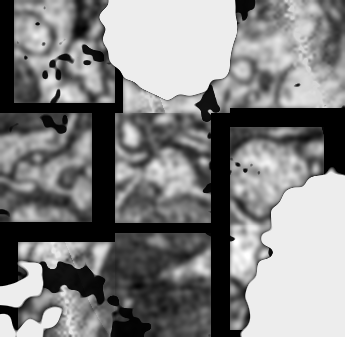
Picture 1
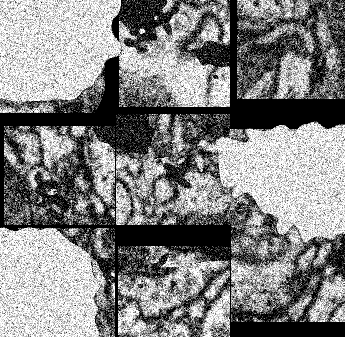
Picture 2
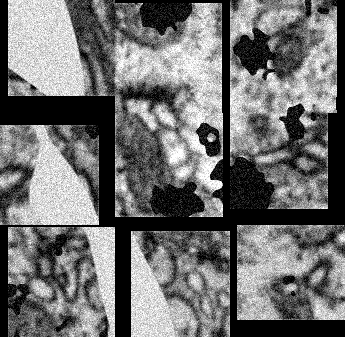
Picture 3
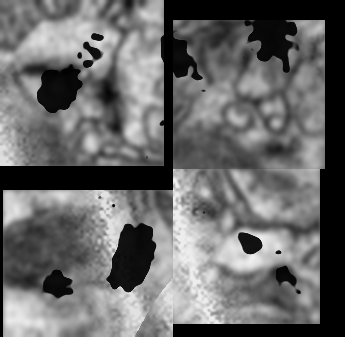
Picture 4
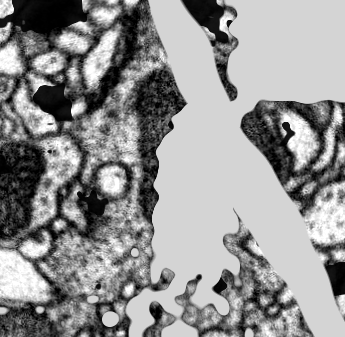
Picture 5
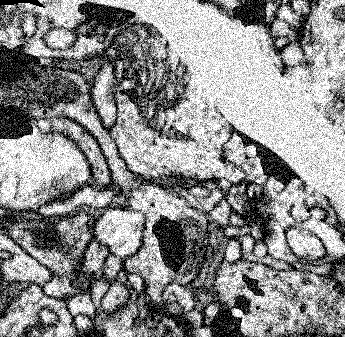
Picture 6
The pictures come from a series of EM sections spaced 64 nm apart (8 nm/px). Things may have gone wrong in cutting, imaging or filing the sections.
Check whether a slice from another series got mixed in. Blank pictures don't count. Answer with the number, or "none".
5

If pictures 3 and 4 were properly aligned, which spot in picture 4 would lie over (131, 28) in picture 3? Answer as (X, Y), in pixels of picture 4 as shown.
(3, 35)

